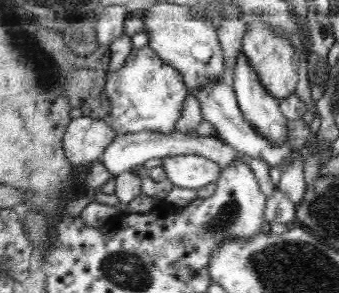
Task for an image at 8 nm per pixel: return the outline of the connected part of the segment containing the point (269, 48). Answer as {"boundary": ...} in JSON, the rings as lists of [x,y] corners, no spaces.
{"boundary":[[[255,22],[243,38],[242,53],[269,95],[276,99],[286,99],[294,94],[300,79],[300,56],[287,39],[269,31],[264,23]]]}

